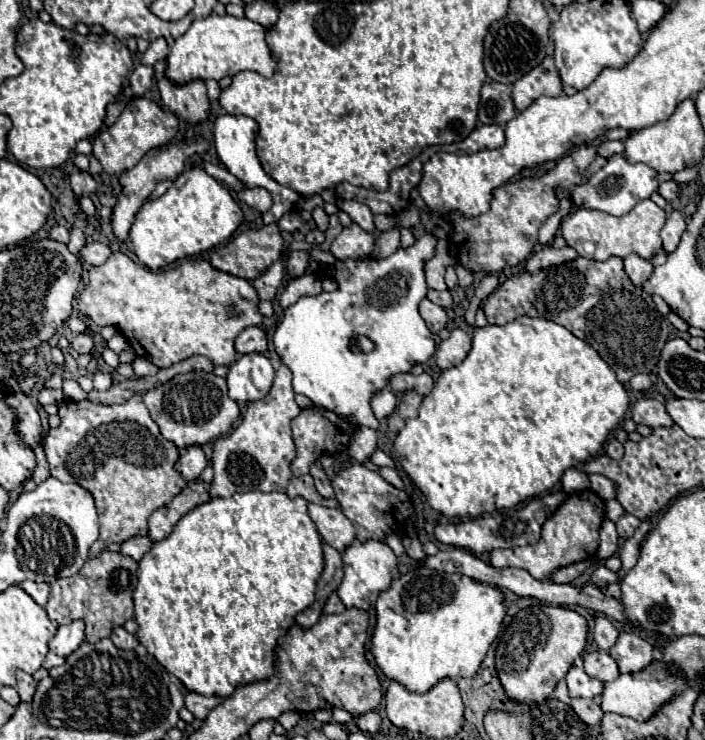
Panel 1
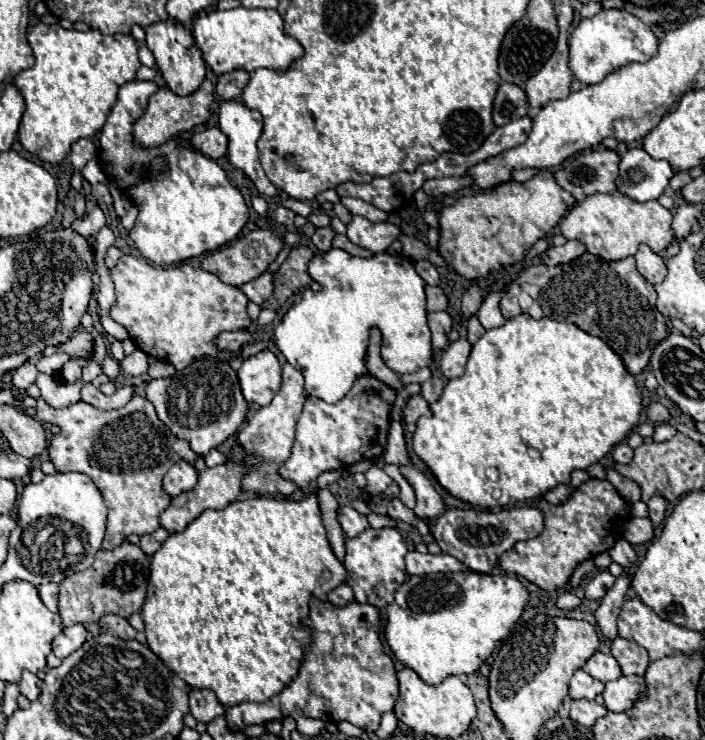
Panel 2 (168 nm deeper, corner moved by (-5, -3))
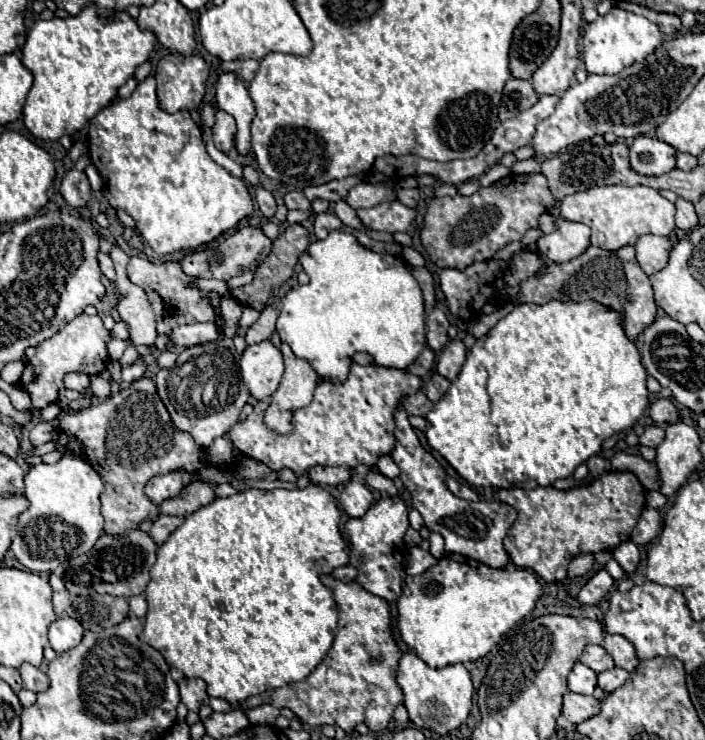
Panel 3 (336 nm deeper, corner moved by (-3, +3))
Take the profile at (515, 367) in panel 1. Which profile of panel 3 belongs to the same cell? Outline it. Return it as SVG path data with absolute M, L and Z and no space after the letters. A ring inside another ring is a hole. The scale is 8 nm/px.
M548 302L544 306L538 304L518 304L508 316L504 316L490 332L479 338L466 357L458 378L452 382L450 390L434 404L434 408L426 414L426 442L432 450L436 450L472 488L534 488L534 486L552 486L558 478L572 476L574 468L584 464L590 456L600 452L600 446L606 438L632 428L632 424L642 416L648 404L646 390L646 370L640 364L640 354L636 346L622 332L620 314L604 308L596 302Z

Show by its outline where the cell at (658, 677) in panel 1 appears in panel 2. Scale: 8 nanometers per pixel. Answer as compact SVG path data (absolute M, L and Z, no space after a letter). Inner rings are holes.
M620 676L618 680L606 684L602 692L604 706L610 712L624 712L638 700L642 692L644 692L642 676Z

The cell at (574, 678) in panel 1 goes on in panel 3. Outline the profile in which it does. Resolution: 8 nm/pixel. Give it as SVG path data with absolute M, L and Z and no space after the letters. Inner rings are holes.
M576 662L568 676L568 688L578 694L592 694L596 688L596 672L590 670L586 664Z

